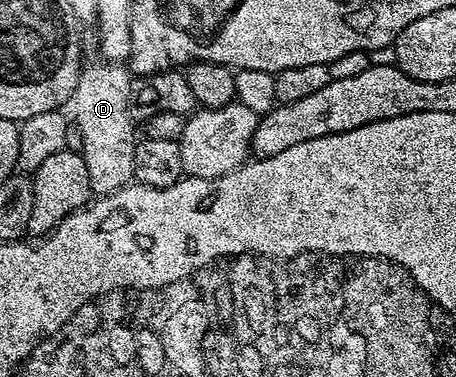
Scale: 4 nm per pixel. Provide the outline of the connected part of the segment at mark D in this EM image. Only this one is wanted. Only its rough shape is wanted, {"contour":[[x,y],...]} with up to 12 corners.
{"contour":[[82,66],[68,101],[93,195],[134,182],[131,75]]}

